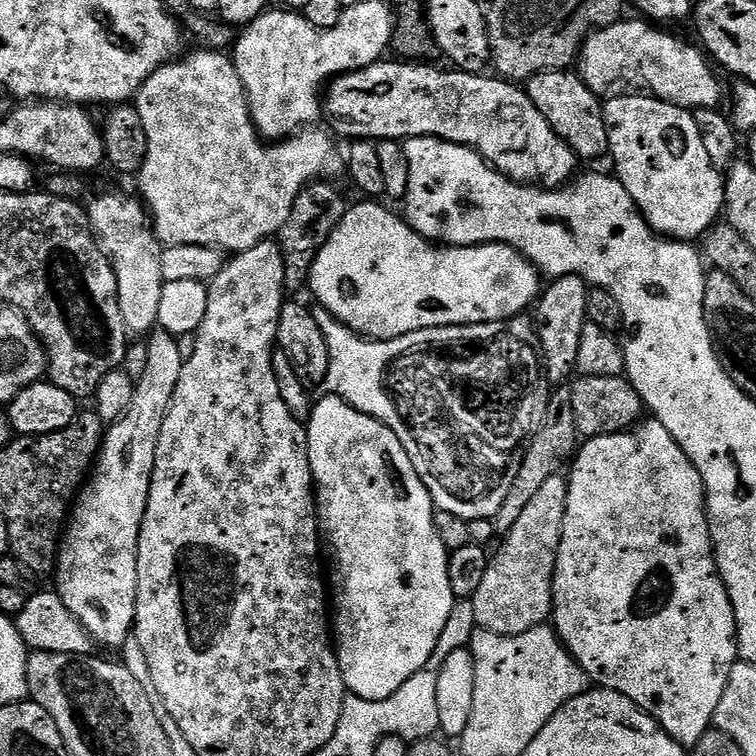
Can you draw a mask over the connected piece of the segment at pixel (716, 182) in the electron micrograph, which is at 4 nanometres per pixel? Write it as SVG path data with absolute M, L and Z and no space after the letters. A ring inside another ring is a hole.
M616 94L604 104L604 121L609 128L608 152L616 167L614 175L626 186L645 222L670 240L699 241L721 219L724 176L721 169L710 162L710 154L706 154L695 115L689 109L668 104L651 94Z

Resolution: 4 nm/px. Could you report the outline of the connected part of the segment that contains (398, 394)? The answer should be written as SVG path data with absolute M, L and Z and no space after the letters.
M313 307L312 313L314 322L318 322L318 327L322 329L322 338L326 338L326 346L330 350L330 370L326 374L323 387L331 395L342 397L347 404L354 406L362 414L370 414L370 418L390 426L394 434L398 434L398 442L406 446L406 454L410 454L410 462L414 462L414 470L418 478L422 478L437 511L456 514L467 521L478 518L495 519L498 506L502 506L510 486L514 486L514 478L518 478L518 470L522 466L522 458L526 451L525 445L532 439L534 428L531 423L528 425L528 416L543 417L544 407L548 404L550 383L544 374L544 365L537 349L529 341L514 338L514 334L503 323L468 324L468 330L474 330L472 339L461 338L452 344L448 342L448 332L429 332L427 328L418 330L420 336L410 333L393 340L370 340L351 332L347 326L335 320L325 308Z

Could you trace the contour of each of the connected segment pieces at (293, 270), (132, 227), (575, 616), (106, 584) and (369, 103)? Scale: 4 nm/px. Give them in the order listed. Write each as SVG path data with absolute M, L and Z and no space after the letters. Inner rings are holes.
M313 182L303 188L290 210L290 218L281 226L278 243L284 255L284 286L289 293L296 292L309 283L312 267L322 246L344 217L346 203L332 182Z
M104 192L86 204L86 211L92 231L118 278L118 310L122 310L122 326L126 326L130 338L144 338L158 325L158 305L162 303L165 285L162 278L164 248L152 230L152 221L143 203L133 196L124 192Z
M654 418L645 419L627 432L585 439L571 461L571 468L572 476L567 477L566 514L552 583L550 620L554 625L554 631L560 637L561 644L576 659L578 666L582 666L582 670L593 685L609 688L630 698L634 706L638 706L647 716L655 718L670 738L674 738L681 746L690 750L713 727L714 710L718 710L722 690L726 690L730 670L738 660L736 619L728 591L716 565L716 551L712 548L712 527L708 524L702 478L690 462L690 458L686 458L682 446L674 442L670 430L666 430L666 426L662 426L662 422Z
M156 330L147 337L146 340L146 374L136 382L136 393L134 402L130 402L130 410L126 410L124 417L117 424L111 425L104 433L104 439L100 446L100 455L94 461L94 467L87 477L86 483L81 487L71 509L70 519L62 533L60 541L60 555L56 558L56 571L54 573L54 591L62 598L66 610L74 614L74 618L92 636L97 645L105 644L108 648L120 648L127 640L130 640L130 633L133 631L136 622L136 595L138 594L138 538L140 537L140 527L142 518L146 514L146 502L150 494L150 482L154 474L154 454L158 446L158 434L162 434L162 422L168 413L168 407L172 405L172 395L178 386L178 378L182 378L182 366L186 359L185 353L180 353L181 341L166 331Z
M387 60L359 68L357 72L337 76L327 85L326 95L322 100L322 112L326 120L328 116L327 127L337 137L352 136L348 138L355 138L360 142L403 142L411 140L413 136L433 136L473 148L487 164L491 164L509 180L533 186L562 188L577 175L578 157L574 150L565 140L558 138L558 134L554 134L550 122L546 122L542 114L538 114L538 106L530 102L523 87L503 78L491 80L488 74L449 70L447 67L431 68L433 65L428 62Z

